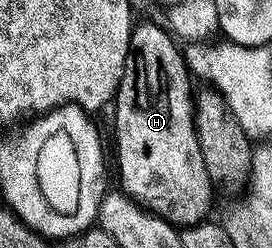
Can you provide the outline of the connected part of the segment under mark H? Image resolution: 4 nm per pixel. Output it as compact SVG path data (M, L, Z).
M143 21L131 30L131 53L127 56L127 66L123 72L123 78L119 89L115 93L113 110L115 109L115 157L119 160L119 181L122 192L126 193L136 205L142 205L149 213L165 219L176 227L188 227L202 222L207 212L211 209L211 188L213 182L207 173L205 163L201 159L201 147L197 143L195 134L195 107L193 104L193 88L191 89L192 74L187 68L187 58L182 48L178 49L176 38L162 24L154 25L151 21Z

